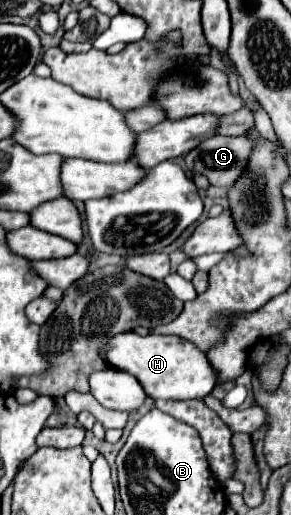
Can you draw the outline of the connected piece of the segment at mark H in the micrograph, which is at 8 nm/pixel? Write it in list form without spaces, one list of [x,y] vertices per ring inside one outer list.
[[[123,332],[105,346],[105,360],[115,368],[133,374],[153,400],[201,400],[209,396],[219,382],[219,374],[209,364],[207,354],[177,336],[139,336],[135,332]]]

